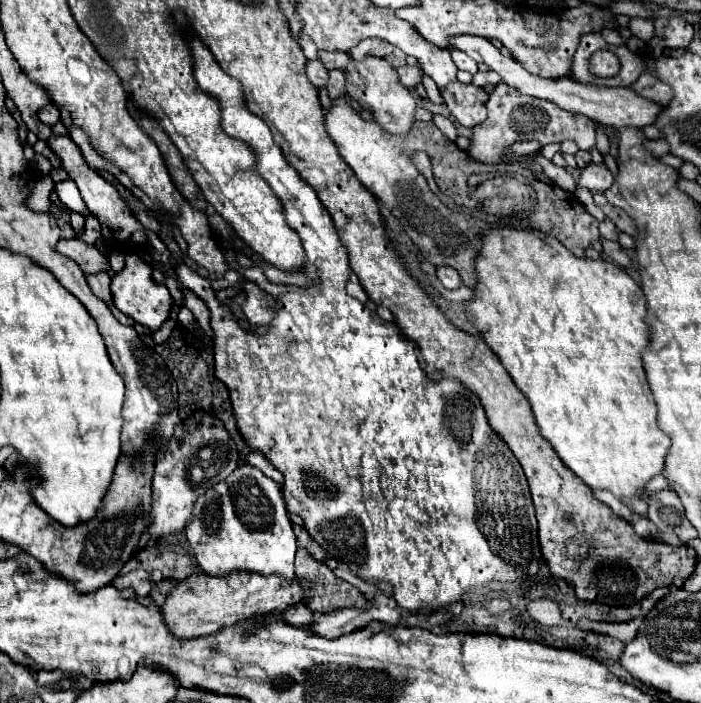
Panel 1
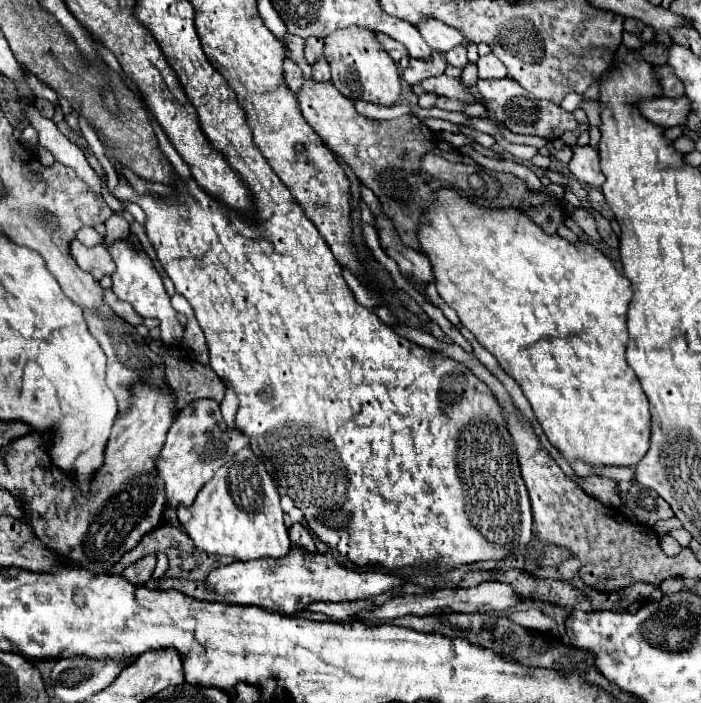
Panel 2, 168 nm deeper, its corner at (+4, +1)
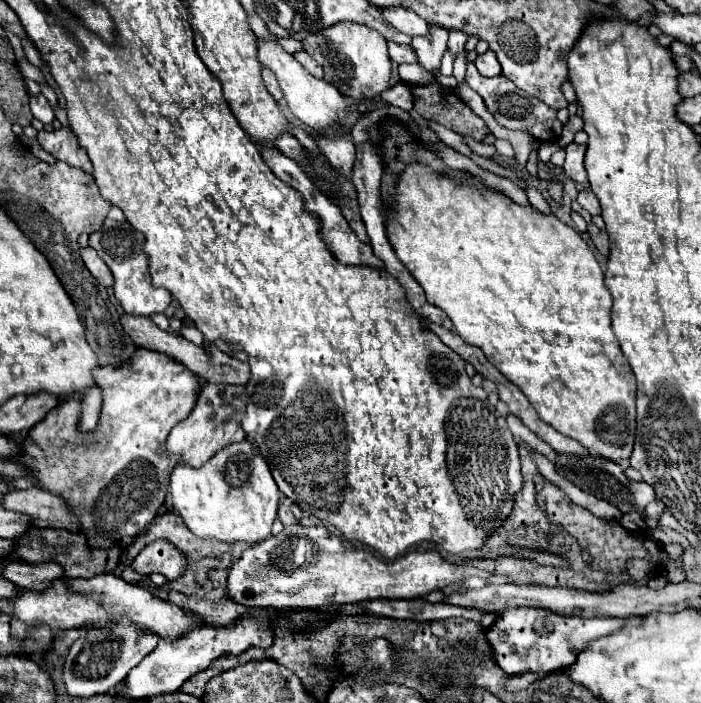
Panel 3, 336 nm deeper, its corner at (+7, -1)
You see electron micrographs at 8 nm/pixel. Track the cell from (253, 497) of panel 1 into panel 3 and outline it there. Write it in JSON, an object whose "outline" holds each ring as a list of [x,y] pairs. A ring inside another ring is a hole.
{"outline":[[[249,440],[221,448],[199,468],[177,464],[171,472],[169,488],[175,510],[199,538],[217,538],[229,544],[239,540],[255,544],[271,536],[271,524],[277,518],[281,492],[261,452]]]}

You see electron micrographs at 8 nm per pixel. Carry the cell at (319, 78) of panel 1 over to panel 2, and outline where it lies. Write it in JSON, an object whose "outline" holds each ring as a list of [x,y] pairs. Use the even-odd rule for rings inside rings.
{"outline":[[[286,60],[284,62],[284,78],[286,78],[288,88],[292,92],[298,92],[302,88],[302,82],[304,82],[304,72],[294,60]]]}

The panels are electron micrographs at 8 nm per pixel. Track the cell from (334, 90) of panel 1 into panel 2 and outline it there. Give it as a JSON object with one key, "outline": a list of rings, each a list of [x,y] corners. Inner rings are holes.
{"outline":[[[324,58],[316,60],[316,64],[312,66],[312,72],[314,72],[312,76],[314,76],[316,82],[328,82],[330,80],[330,66],[328,66],[328,62]]]}

